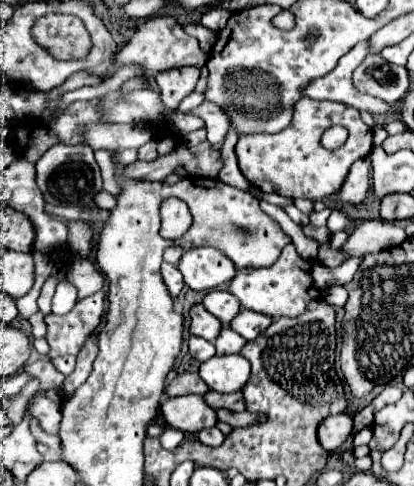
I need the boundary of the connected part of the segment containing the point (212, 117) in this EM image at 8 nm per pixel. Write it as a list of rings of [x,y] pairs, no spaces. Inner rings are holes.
[[[204,101],[192,113],[206,121],[207,140],[210,144],[218,145],[218,143],[224,141],[224,137],[226,137],[226,133],[230,129],[230,117],[216,103]]]

